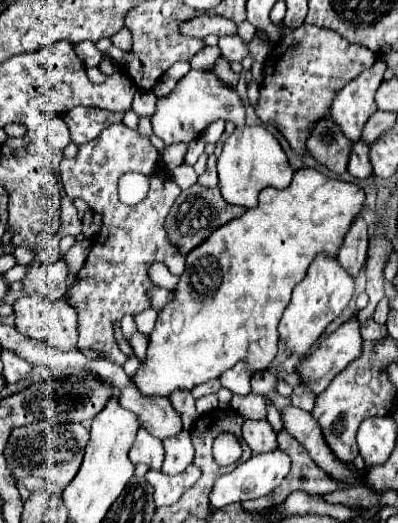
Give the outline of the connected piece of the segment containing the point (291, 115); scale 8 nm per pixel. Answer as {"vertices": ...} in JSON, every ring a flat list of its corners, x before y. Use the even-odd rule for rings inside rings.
{"vertices":[[302,25,294,31,282,27,282,39,276,43,264,61,264,81,260,85,260,101,256,115,264,123,272,123,290,143,296,155,306,155,306,139,310,127,330,109,332,97,364,69,372,67,376,55,360,45,354,45,330,29]]}

